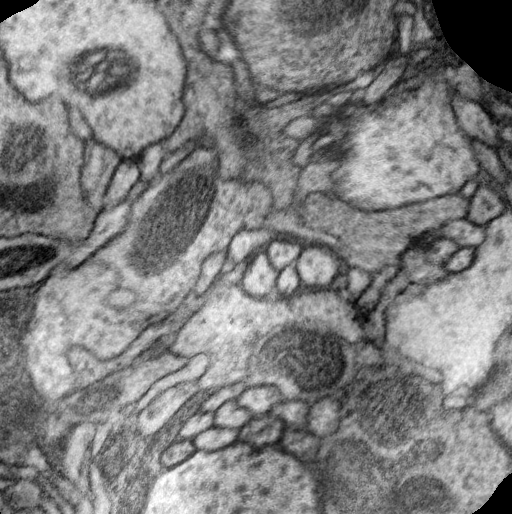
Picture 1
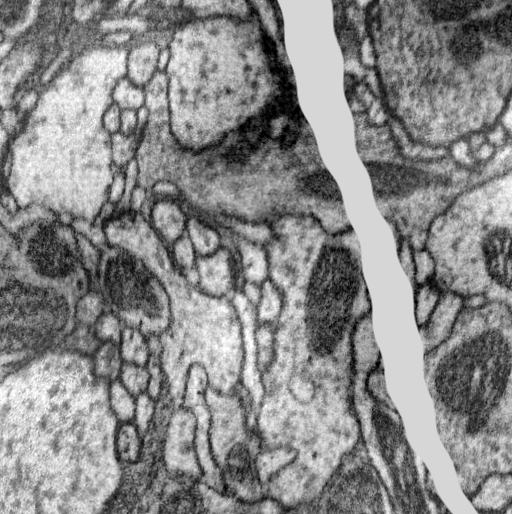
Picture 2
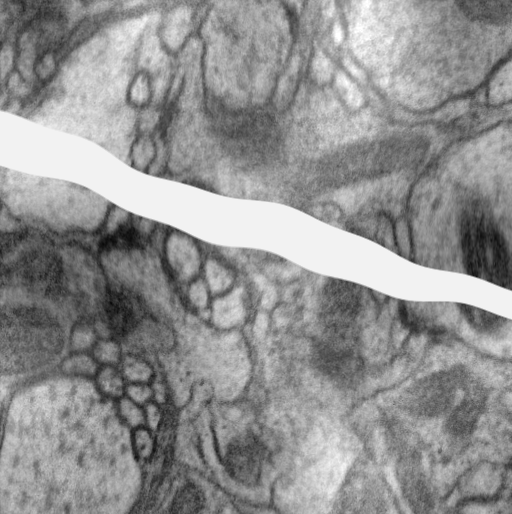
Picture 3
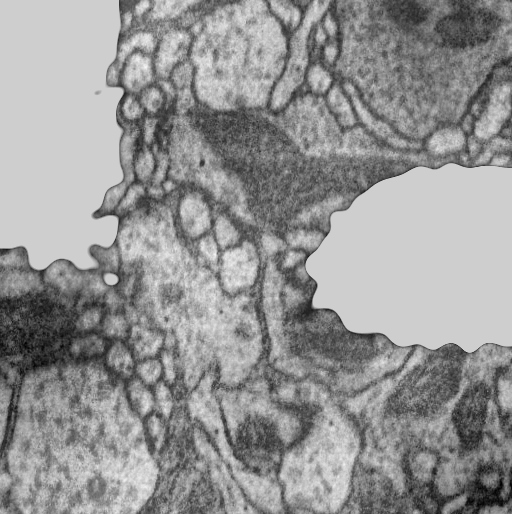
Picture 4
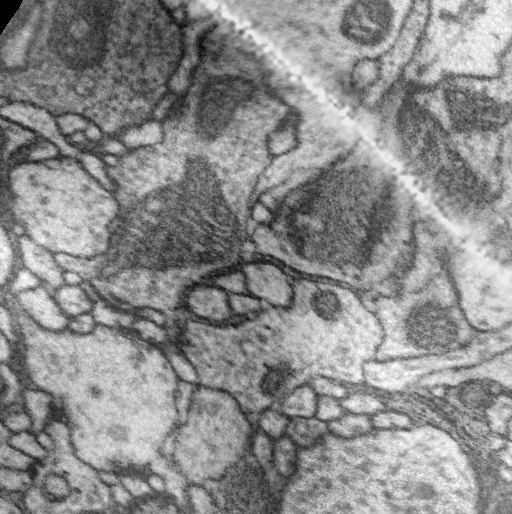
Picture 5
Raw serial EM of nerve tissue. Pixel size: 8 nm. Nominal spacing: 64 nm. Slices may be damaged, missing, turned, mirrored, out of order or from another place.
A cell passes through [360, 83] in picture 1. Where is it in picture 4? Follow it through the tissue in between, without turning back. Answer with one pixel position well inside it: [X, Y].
[330, 52]

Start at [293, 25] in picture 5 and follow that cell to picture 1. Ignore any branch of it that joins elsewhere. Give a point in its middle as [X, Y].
[93, 37]

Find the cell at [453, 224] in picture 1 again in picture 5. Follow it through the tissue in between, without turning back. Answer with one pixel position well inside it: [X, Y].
[39, 304]

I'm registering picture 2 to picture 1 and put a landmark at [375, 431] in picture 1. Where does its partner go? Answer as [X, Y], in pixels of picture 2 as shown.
[52, 275]

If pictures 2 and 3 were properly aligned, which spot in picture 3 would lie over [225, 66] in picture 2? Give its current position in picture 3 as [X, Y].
[254, 33]

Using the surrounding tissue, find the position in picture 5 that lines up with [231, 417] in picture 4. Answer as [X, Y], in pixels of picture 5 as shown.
[407, 348]

